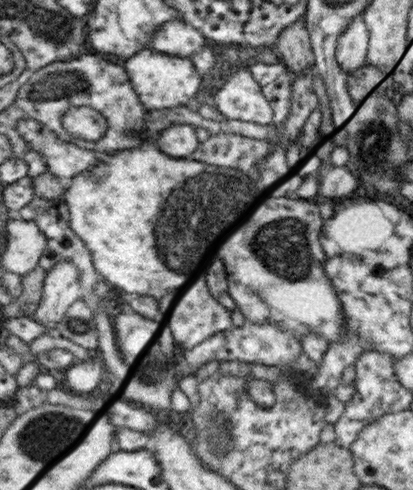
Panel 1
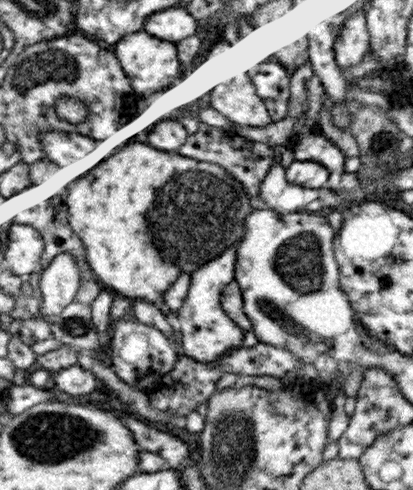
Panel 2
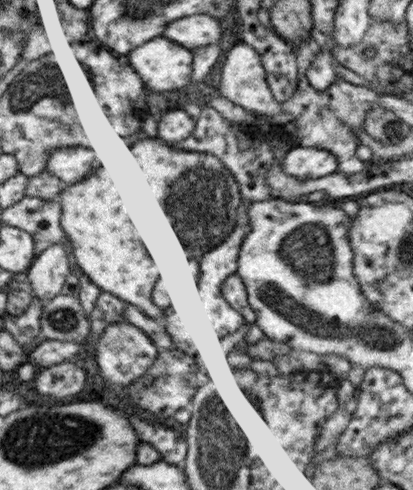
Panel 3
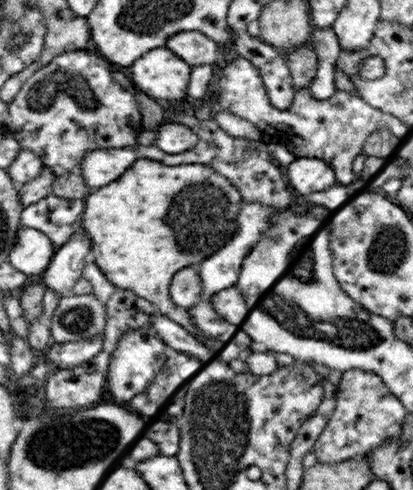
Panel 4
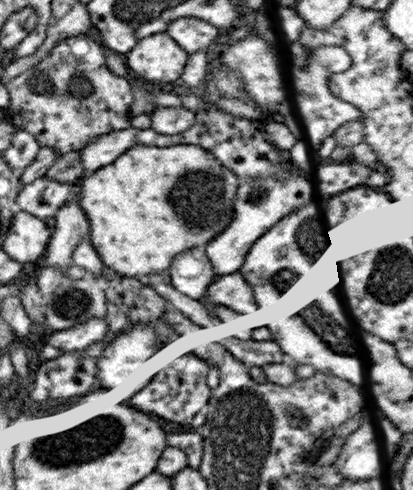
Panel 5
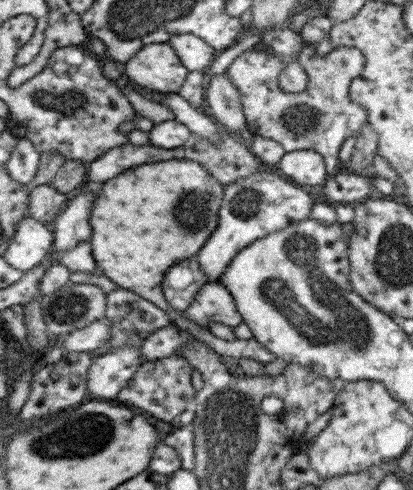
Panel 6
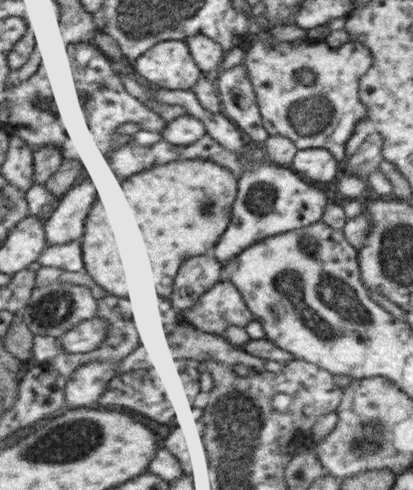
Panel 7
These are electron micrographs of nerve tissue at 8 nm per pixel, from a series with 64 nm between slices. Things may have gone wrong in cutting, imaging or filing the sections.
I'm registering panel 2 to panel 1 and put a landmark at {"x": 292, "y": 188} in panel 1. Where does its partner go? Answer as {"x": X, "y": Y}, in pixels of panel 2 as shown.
{"x": 306, "y": 203}

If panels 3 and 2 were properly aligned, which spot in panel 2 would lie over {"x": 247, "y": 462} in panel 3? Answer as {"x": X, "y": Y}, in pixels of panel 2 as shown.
{"x": 261, "y": 465}

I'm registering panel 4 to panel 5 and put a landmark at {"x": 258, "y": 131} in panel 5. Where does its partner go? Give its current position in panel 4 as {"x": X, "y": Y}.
{"x": 257, "y": 151}

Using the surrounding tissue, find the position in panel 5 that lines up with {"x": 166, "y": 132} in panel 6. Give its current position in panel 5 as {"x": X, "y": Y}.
{"x": 168, "y": 119}

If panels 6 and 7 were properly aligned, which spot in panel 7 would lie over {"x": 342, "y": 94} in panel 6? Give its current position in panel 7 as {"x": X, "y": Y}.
{"x": 353, "y": 91}

